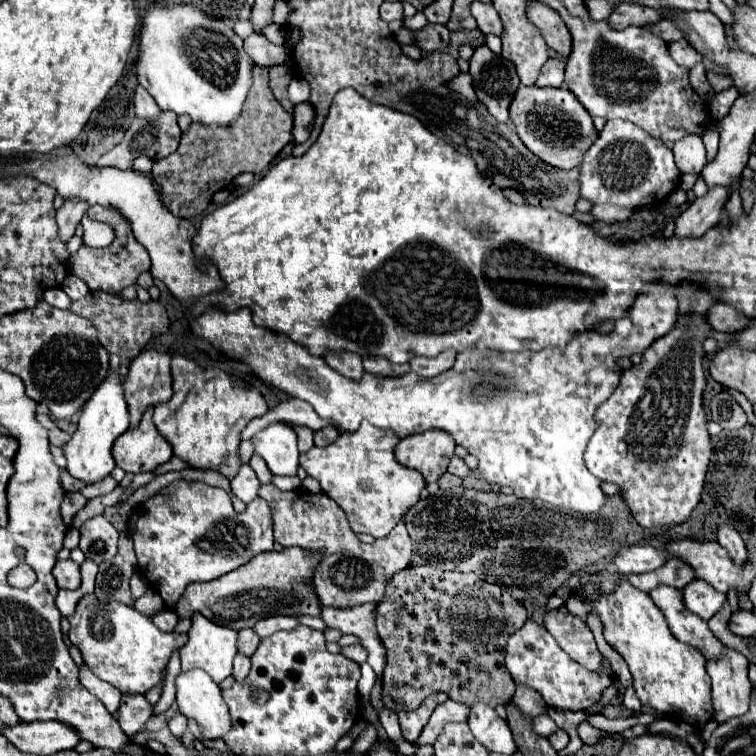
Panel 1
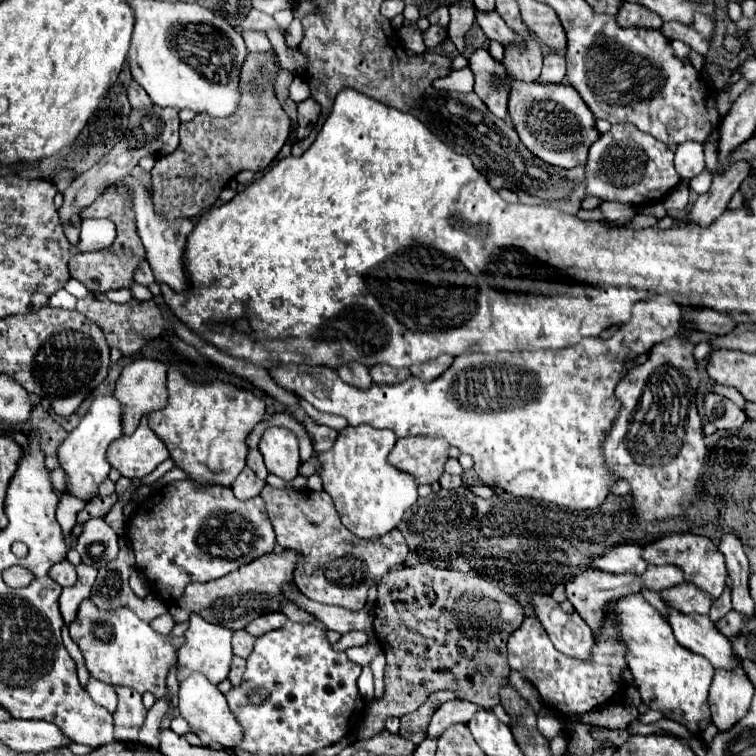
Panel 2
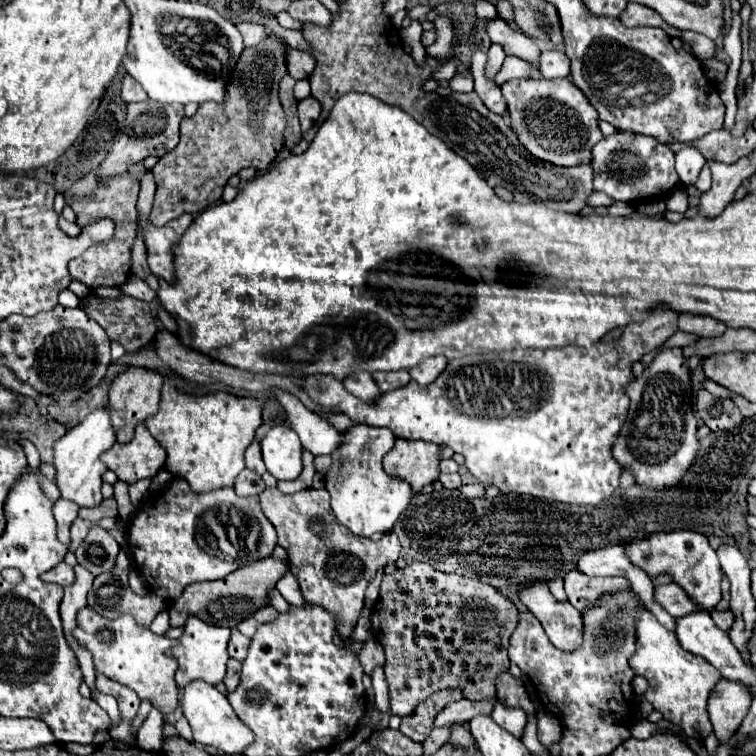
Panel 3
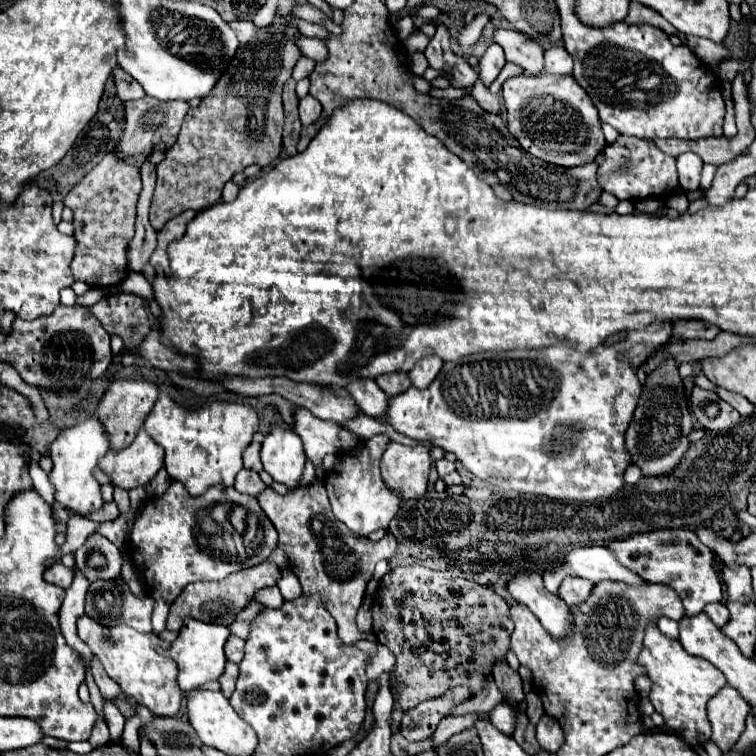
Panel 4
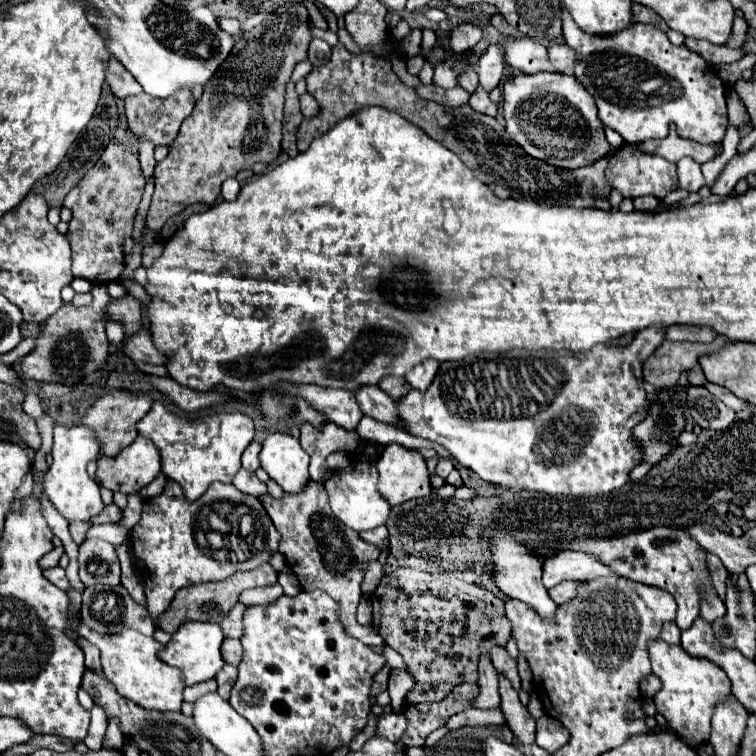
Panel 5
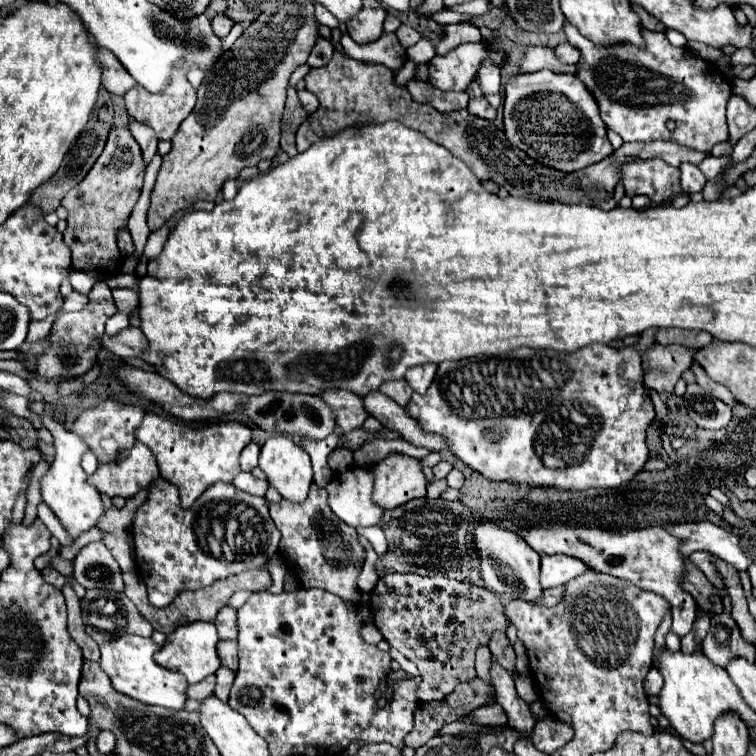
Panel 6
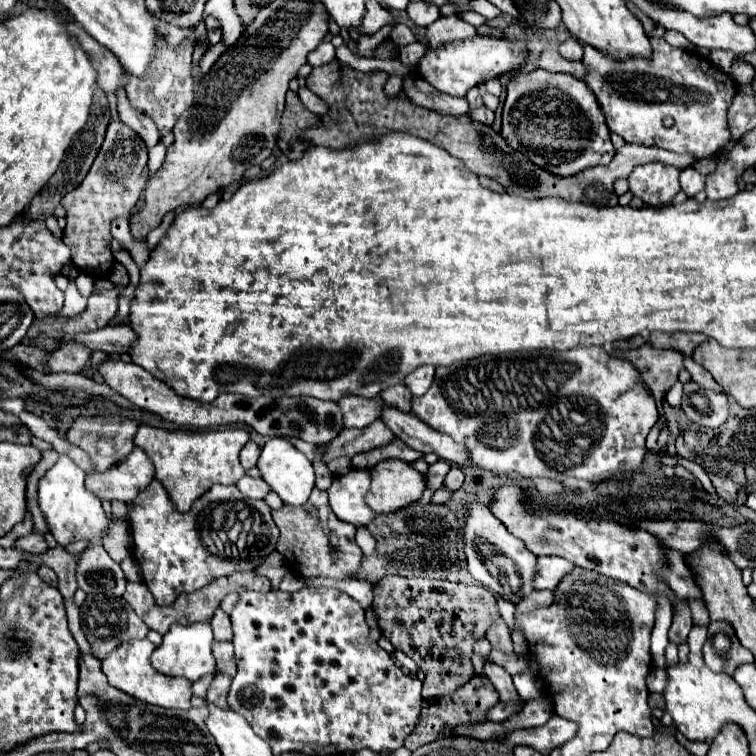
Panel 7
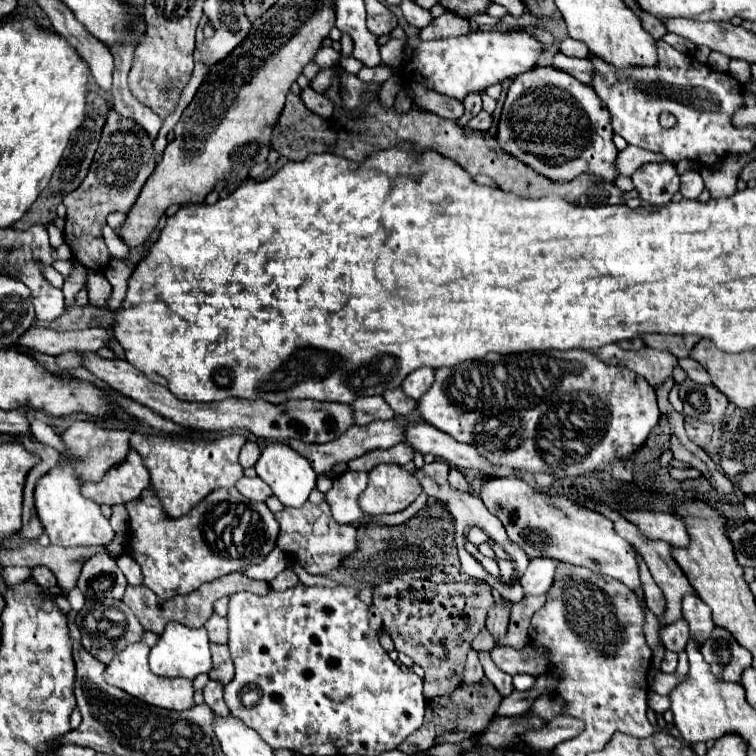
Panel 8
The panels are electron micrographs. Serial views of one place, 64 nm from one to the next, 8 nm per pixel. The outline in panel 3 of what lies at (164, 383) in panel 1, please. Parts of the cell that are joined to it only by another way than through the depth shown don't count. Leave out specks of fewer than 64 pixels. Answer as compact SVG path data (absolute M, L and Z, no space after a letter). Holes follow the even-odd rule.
M130 368L122 374L116 376L116 380L110 386L110 394L108 394L108 410L110 410L110 418L112 418L112 428L116 430L116 442L118 444L126 444L132 440L134 436L134 428L138 422L144 422L148 416L156 414L156 408L160 404L160 388L162 388L162 376L152 372L152 370L144 370L144 368Z

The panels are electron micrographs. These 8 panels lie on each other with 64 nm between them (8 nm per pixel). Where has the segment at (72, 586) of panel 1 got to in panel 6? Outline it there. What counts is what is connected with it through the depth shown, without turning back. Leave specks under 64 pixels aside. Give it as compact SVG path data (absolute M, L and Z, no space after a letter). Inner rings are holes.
M46 566L46 568L42 570L42 578L44 578L48 584L56 586L56 588L62 588L62 586L64 586L64 576L60 576L60 572L56 572L56 570L50 568L50 566Z

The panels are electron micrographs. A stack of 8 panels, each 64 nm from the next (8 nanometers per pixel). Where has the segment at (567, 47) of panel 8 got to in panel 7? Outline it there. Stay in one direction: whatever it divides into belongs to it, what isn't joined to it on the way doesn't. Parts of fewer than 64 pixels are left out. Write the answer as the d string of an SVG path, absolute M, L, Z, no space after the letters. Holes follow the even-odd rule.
M568 38L566 42L562 42L562 44L558 46L558 50L560 50L560 54L562 54L564 58L568 58L568 60L580 60L580 58L584 56L582 44L580 44L576 38Z

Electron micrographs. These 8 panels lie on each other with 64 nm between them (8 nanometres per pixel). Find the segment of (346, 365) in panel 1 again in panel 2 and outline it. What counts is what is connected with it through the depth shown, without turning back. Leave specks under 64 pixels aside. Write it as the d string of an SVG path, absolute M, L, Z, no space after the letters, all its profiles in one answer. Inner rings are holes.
M352 364L352 368L338 368L338 374L346 384L350 384L358 390L366 390L372 386L368 368L360 368L360 364Z

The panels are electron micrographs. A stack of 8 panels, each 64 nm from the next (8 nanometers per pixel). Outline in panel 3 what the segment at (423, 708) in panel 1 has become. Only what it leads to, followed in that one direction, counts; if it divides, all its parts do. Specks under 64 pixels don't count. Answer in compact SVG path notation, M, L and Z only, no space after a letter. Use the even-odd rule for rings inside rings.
M428 698L414 710L414 714L402 718L400 732L406 734L408 738L412 738L414 742L424 742L434 728L436 714L438 714L436 712L436 700Z

